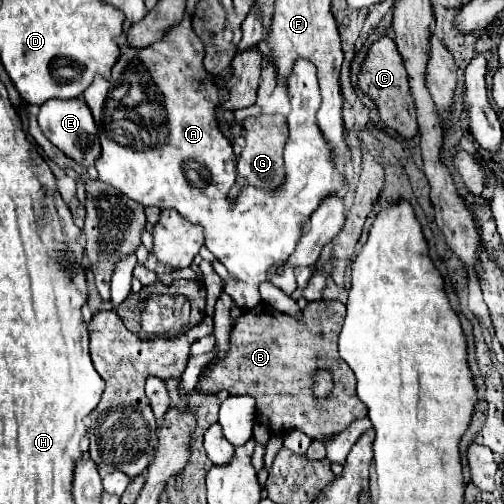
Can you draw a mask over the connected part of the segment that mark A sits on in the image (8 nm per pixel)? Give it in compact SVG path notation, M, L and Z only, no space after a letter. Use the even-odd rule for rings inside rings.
M185 13L185 19L183 19L177 27L173 27L161 41L157 41L157 43L151 45L151 47L133 49L133 47L129 47L127 43L121 45L121 57L119 57L119 61L117 61L115 67L113 67L113 77L111 77L111 81L105 81L105 79L101 79L101 77L95 77L93 83L91 83L91 87L83 93L85 103L89 105L89 109L91 109L91 113L93 113L93 119L95 119L95 123L97 123L99 141L101 141L101 155L97 157L95 167L97 167L97 171L99 171L99 179L101 179L101 181L113 185L115 189L119 189L121 193L125 193L129 199L141 203L144 207L155 206L159 207L159 209L177 209L187 221L199 223L199 225L205 229L205 247L229 269L229 273L233 273L233 275L239 279L239 281L229 281L229 283L225 283L225 285L223 285L225 291L233 297L233 301L235 301L239 307L251 309L251 307L255 307L255 305L261 301L261 295L259 295L257 285L263 283L263 281L267 281L267 273L269 273L269 269L271 269L275 263L289 259L289 255L295 251L295 247L297 247L297 243L299 243L299 237L301 237L301 233L303 233L303 225L307 223L307 219L311 217L311 213L319 207L319 203L321 203L329 193L345 191L345 179L343 179L343 175L337 171L337 167L333 167L333 151L329 151L329 147L327 147L327 143L325 143L325 137L321 135L321 129L317 127L317 111L319 111L319 107L321 107L321 93L319 93L319 83L317 83L315 67L313 67L313 63L309 63L309 59L297 59L297 63L293 63L293 71L289 73L289 79L287 79L287 87L289 87L289 95L291 95L291 113L287 115L287 121L289 121L289 141L287 141L287 145L285 145L285 155L283 155L283 157L285 157L285 171L287 171L285 183L283 183L277 191L273 191L273 193L265 193L265 191L259 191L259 189L255 189L255 187L243 187L243 191L239 193L237 201L231 203L231 199L229 199L229 189L235 185L235 165L237 165L237 161L235 161L235 155L233 155L231 139L221 131L219 121L217 121L217 111L219 111L219 107L227 101L229 93L227 93L227 87L221 87L221 85L217 83L217 79L215 79L211 73L205 71L205 67L203 67L203 57L205 57L203 43L201 43L201 39L195 35L195 31L193 31L193 27L191 27L191 19L189 19L187 13ZM133 87L139 87L141 93L143 93L143 97L137 101L139 105L135 105L135 107L139 107L139 113L133 113Z

